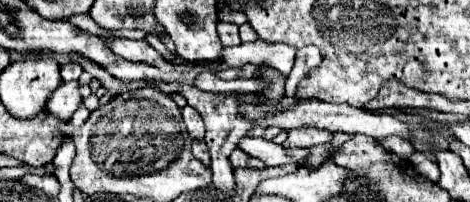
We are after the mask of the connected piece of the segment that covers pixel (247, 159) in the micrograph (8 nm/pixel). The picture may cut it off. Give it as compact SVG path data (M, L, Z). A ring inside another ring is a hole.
M236 148L230 154L230 164L232 164L232 168L264 168L264 164L260 160L244 154L240 148Z

